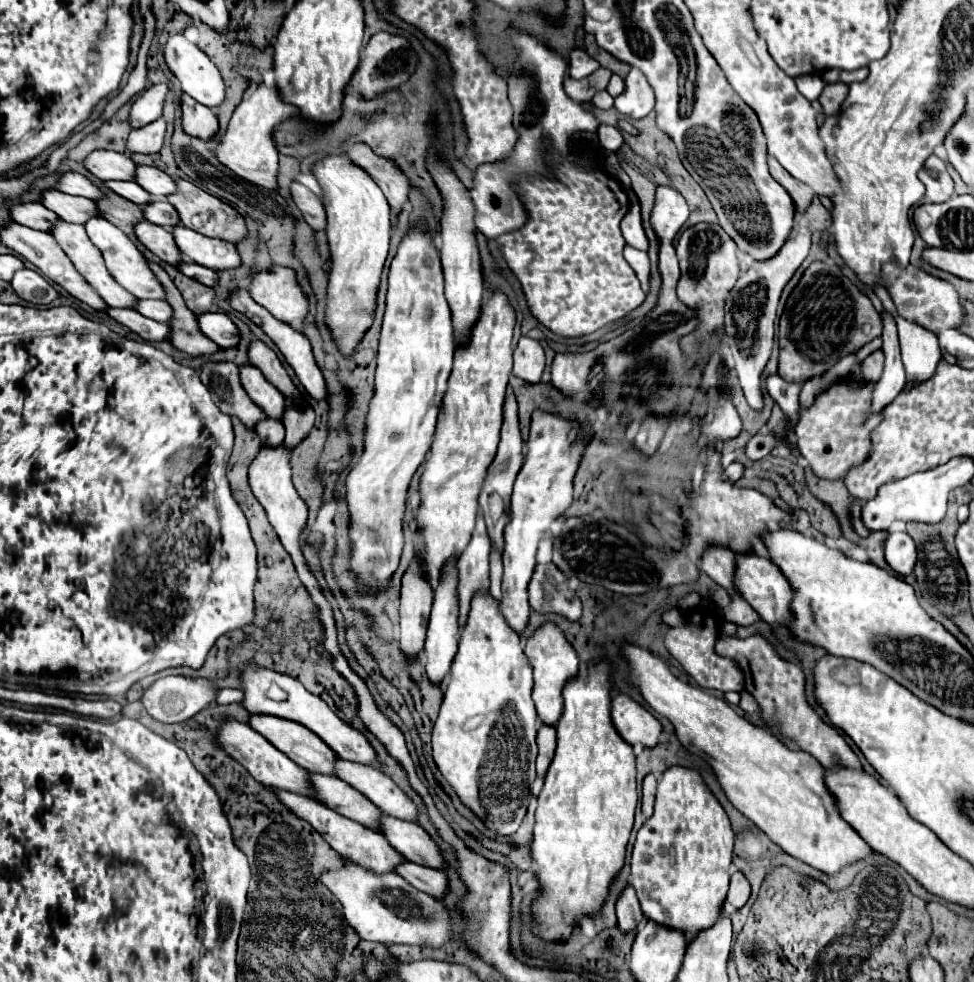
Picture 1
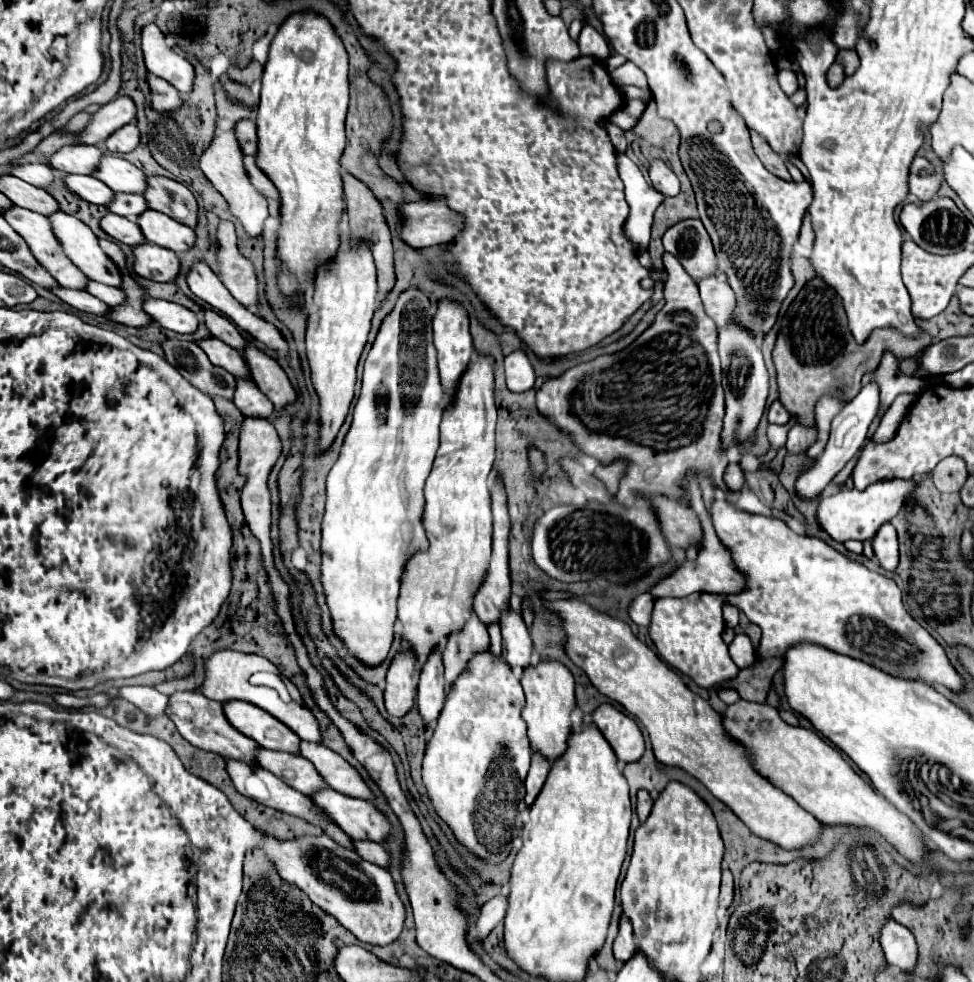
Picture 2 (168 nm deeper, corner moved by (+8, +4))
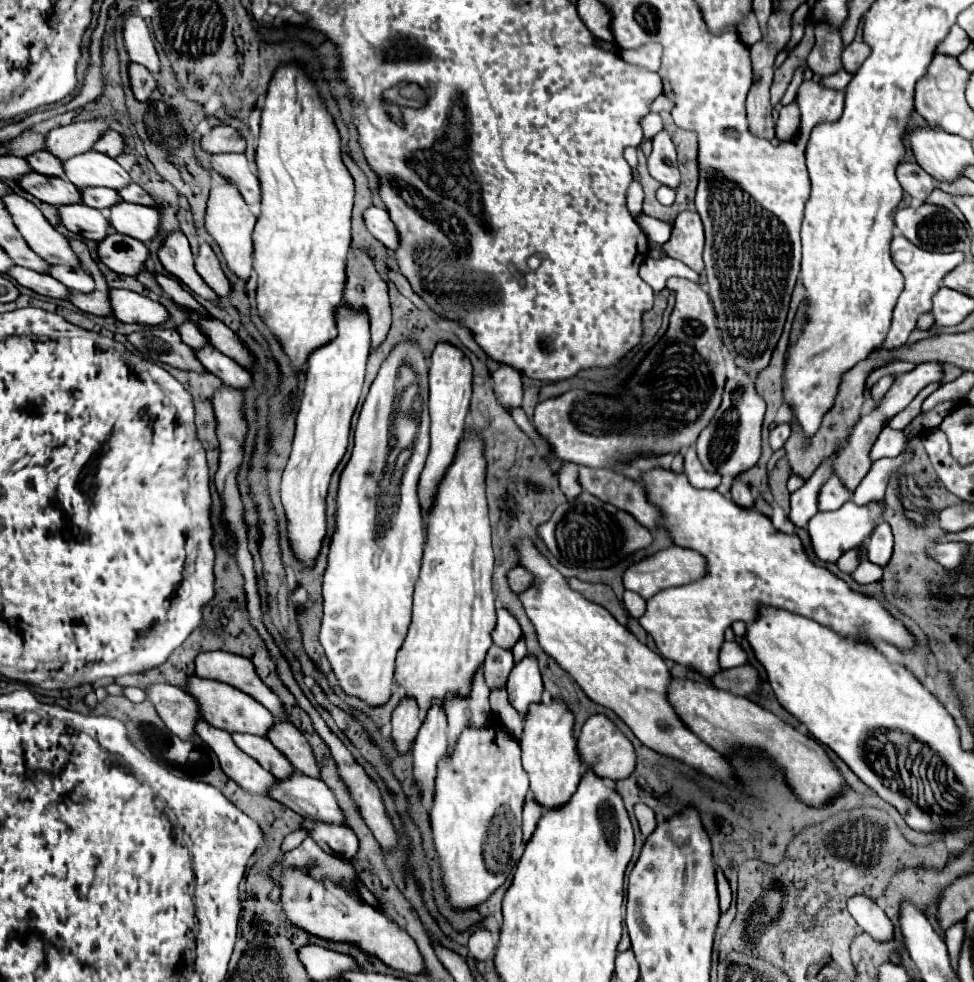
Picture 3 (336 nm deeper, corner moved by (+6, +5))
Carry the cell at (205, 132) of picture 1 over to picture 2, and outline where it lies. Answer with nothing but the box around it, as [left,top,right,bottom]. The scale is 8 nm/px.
[146,73,182,113]

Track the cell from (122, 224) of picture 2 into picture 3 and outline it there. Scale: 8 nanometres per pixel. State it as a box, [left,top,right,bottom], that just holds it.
[58,204,112,240]

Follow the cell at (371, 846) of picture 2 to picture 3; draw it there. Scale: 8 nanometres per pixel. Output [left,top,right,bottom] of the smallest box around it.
[304,820,360,860]

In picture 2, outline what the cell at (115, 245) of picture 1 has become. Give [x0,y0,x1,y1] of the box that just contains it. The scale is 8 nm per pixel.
[50,211,122,287]

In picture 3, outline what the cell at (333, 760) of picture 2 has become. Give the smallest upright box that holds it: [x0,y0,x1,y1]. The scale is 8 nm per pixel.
[268,720,320,778]

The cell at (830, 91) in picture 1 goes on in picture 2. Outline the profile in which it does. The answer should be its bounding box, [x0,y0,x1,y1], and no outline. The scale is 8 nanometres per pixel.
[826,63,844,87]

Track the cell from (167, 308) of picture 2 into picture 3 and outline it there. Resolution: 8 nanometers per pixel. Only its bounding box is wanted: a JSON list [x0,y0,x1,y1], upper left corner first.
[112,290,168,326]

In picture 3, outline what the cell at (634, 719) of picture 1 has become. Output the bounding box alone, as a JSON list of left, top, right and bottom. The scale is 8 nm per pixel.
[578,714,636,780]

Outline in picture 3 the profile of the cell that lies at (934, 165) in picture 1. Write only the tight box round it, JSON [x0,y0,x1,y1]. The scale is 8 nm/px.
[896,162,936,202]

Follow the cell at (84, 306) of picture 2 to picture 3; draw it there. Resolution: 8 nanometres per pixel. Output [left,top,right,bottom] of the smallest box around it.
[8,268,72,300]

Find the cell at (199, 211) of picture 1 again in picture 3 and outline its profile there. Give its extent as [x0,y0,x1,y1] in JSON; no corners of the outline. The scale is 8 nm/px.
[120,184,158,206]

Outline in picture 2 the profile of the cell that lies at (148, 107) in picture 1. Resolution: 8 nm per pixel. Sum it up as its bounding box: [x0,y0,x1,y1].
[76,97,136,145]

